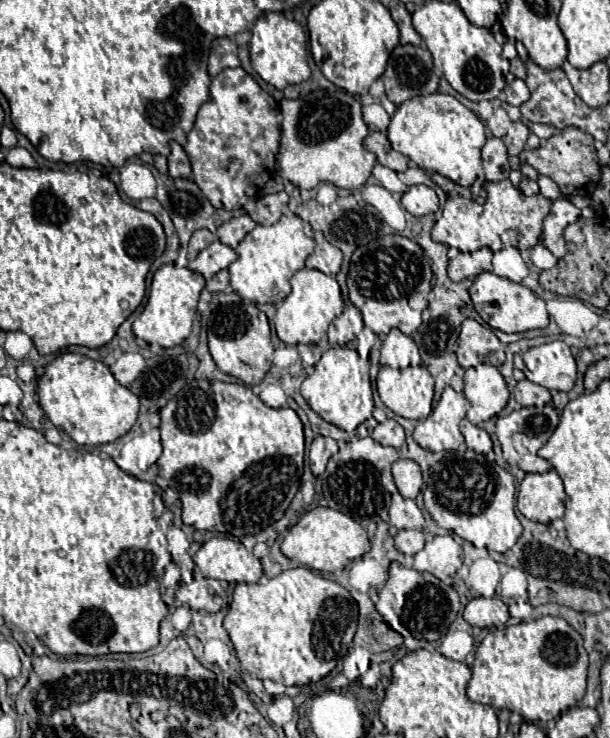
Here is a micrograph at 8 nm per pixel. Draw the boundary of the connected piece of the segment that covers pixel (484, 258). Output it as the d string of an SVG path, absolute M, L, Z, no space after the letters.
M482 247L474 253L458 253L458 257L448 265L448 277L452 281L464 281L484 271L492 271L492 251L488 247Z

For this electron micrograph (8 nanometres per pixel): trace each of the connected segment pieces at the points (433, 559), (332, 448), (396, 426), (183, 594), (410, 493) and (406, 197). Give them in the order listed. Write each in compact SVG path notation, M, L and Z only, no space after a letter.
M436 535L414 555L414 569L448 581L462 567L462 547L452 535Z
M318 435L318 437L312 441L308 457L310 457L310 469L312 469L312 473L314 473L316 477L326 471L326 463L328 463L328 459L330 459L336 451L338 451L338 445L336 445L336 441L330 439L330 437Z
M388 419L384 423L378 423L372 431L372 439L378 441L380 445L390 445L390 447L400 447L404 443L404 429L400 423L396 423L394 419Z
M194 579L192 583L182 583L176 591L176 599L180 603L190 605L194 611L216 613L226 605L226 591L220 581L214 579Z
M398 459L392 465L392 475L394 475L394 483L400 491L400 495L408 497L408 499L416 499L416 495L422 489L422 473L418 463L414 463L412 459Z
M412 185L402 195L402 205L408 213L422 217L422 215L438 211L438 195L428 185Z

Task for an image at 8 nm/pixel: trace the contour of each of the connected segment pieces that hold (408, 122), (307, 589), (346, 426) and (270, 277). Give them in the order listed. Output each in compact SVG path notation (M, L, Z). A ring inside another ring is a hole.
M432 93L398 105L388 125L388 139L398 153L412 159L420 169L440 173L458 185L472 185L484 175L480 151L486 143L486 127L476 113L452 95Z
M306 567L282 571L268 583L238 583L232 595L230 611L224 617L224 629L228 631L236 655L242 667L256 679L272 679L282 685L308 685L326 677L336 663L348 653L356 635L358 603L348 589L336 581L324 579Z
M332 347L322 355L314 367L314 373L302 383L302 397L324 421L344 431L354 431L360 423L370 419L374 411L368 367L362 365L358 353L348 347Z
M282 215L274 225L256 225L256 229L250 231L236 247L238 261L228 267L230 287L244 300L276 305L290 295L290 279L296 271L304 269L304 261L312 251L312 229L298 215Z

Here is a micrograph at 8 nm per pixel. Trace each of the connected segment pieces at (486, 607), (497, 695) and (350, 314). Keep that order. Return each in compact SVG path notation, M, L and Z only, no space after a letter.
M476 597L466 605L464 619L474 627L486 629L486 627L504 625L510 619L510 613L508 613L506 603L498 597L492 597L492 599Z
M546 615L508 625L502 631L490 631L482 639L472 665L468 697L494 709L520 713L526 721L552 721L564 709L582 701L586 669L588 653L582 645L582 635L562 617Z
M348 305L342 315L338 315L328 329L328 341L332 345L346 345L348 341L354 341L356 335L364 329L364 321L360 315L360 309L354 305Z

